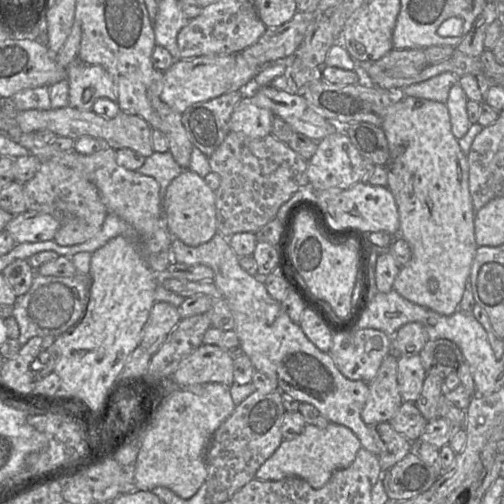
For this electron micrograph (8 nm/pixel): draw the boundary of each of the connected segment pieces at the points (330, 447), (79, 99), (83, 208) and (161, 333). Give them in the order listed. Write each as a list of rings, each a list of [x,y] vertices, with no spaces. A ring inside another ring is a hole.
[[[330,422],[323,428],[306,425],[298,437],[282,441],[273,455],[257,470],[255,479],[278,481],[298,477],[306,480],[314,489],[319,489],[329,481],[334,472],[349,467],[361,448],[358,437],[345,426]]]
[[[75,61],[66,70],[69,85],[69,105],[90,111],[99,98],[117,101],[117,86],[111,75],[99,65]]]
[[[42,161],[35,176],[23,185],[28,210],[50,214],[60,221],[54,241],[61,246],[82,244],[101,229],[108,214],[96,186],[80,172],[54,161]]]
[[[162,301],[155,302],[142,333],[140,345],[151,356],[154,355],[181,319],[175,306]]]

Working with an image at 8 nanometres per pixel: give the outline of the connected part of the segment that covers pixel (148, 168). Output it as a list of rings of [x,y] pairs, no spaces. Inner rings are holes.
[[[154,152],[146,158],[143,166],[137,170],[140,174],[151,176],[157,180],[162,199],[169,184],[183,171],[184,169],[175,161],[170,152]]]

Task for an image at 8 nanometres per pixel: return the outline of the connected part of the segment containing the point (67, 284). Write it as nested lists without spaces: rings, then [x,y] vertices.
[[[89,273],[87,280],[36,274],[30,289],[23,296],[17,297],[12,306],[11,316],[19,326],[19,343],[24,345],[36,336],[58,337],[77,326],[87,309],[89,284]]]

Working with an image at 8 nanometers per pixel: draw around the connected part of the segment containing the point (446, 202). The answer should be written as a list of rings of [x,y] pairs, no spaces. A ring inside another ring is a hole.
[[[399,95],[396,101],[387,109],[387,114],[383,119],[381,127],[386,135],[389,147],[389,161],[386,165],[388,170],[388,183],[386,187],[392,192],[397,203],[400,235],[408,241],[412,250],[412,258],[407,265],[400,269],[399,274],[395,278],[393,290],[397,291],[403,298],[419,306],[433,310],[439,314],[452,315],[459,310],[465,286],[470,276],[472,262],[478,248],[474,228],[477,211],[474,209],[469,191],[469,164],[467,154],[461,150],[458,139],[452,133],[450,115],[446,104],[440,102]]]

